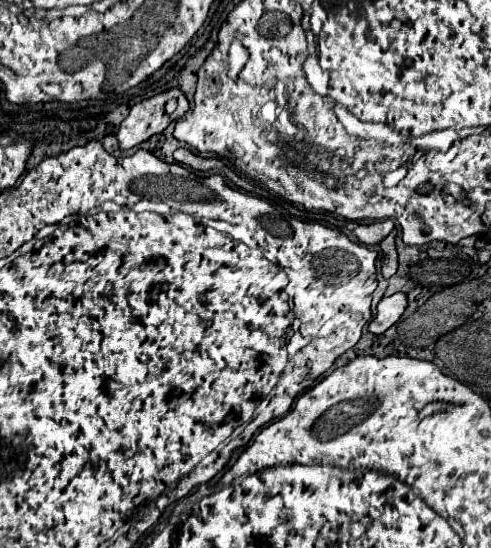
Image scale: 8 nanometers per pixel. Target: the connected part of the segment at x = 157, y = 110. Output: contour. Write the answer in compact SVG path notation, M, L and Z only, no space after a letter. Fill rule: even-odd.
M179 87L169 89L165 93L159 93L151 99L145 99L145 101L133 105L127 119L121 123L121 127L117 131L119 147L131 149L135 145L147 141L151 135L161 133L171 121L181 119L187 111L189 111L189 99L185 97L185 93ZM173 97L179 99L179 107L175 109L175 113L167 115L165 103Z

